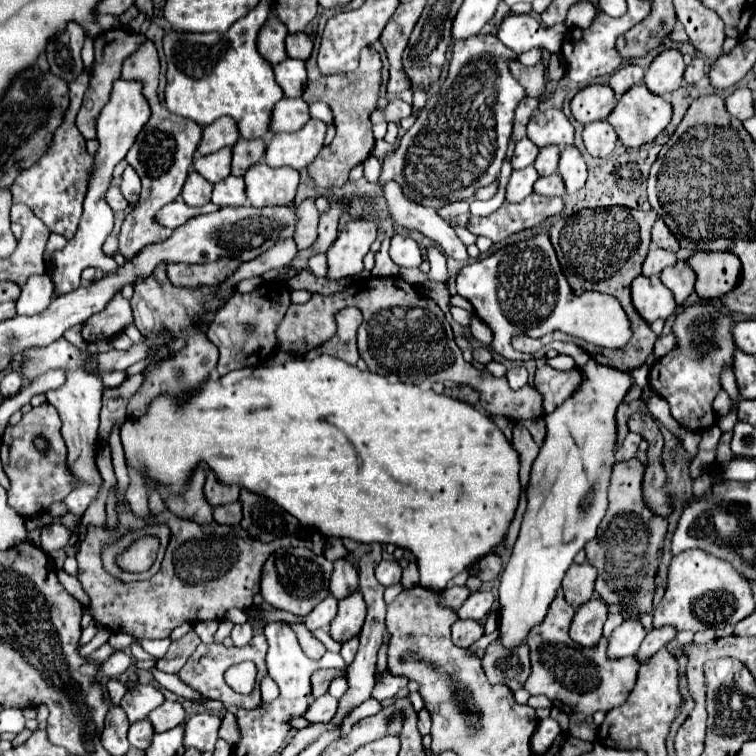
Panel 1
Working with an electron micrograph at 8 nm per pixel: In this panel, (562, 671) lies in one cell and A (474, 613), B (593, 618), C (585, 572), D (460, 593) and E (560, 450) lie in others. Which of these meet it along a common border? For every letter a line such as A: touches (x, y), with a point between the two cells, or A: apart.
A: apart
B: touches (581, 644)
C: touches (564, 597)
D: apart
E: touches (544, 615)

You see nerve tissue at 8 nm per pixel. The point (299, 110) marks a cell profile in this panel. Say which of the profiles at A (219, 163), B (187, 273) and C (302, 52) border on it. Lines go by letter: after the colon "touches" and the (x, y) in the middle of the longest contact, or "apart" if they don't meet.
A: apart
B: apart
C: apart

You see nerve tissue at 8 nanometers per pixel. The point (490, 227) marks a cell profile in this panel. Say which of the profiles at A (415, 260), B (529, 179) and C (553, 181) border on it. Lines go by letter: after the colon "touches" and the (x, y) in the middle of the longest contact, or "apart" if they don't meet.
A: apart
B: touches (520, 201)
C: touches (545, 196)

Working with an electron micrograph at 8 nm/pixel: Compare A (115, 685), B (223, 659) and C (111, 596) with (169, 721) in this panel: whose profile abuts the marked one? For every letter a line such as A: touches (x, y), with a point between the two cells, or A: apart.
A: apart
B: apart
C: apart

